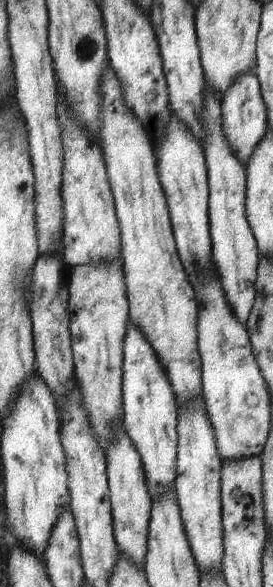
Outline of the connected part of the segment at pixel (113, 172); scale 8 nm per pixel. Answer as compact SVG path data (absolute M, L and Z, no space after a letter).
M110 64L101 89L105 100L101 146L121 226L129 320L138 326L146 340L153 345L172 385L177 407L182 409L196 403L203 394L202 357L197 329L199 302L177 249L152 138L140 119L125 105L120 81Z

